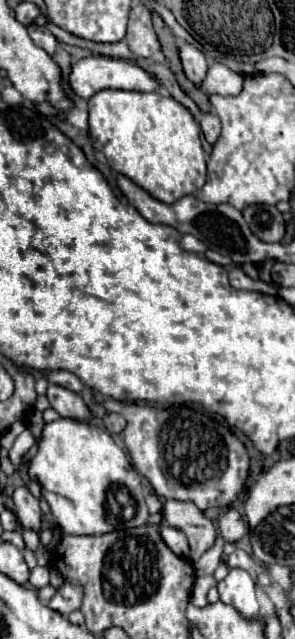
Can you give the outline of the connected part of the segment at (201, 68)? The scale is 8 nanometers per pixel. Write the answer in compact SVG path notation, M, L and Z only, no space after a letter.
M189 44L179 46L179 52L181 52L181 62L183 62L183 68L185 68L185 76L195 86L201 86L205 76L207 76L207 68L209 68L203 52L199 52L195 46L189 46Z

